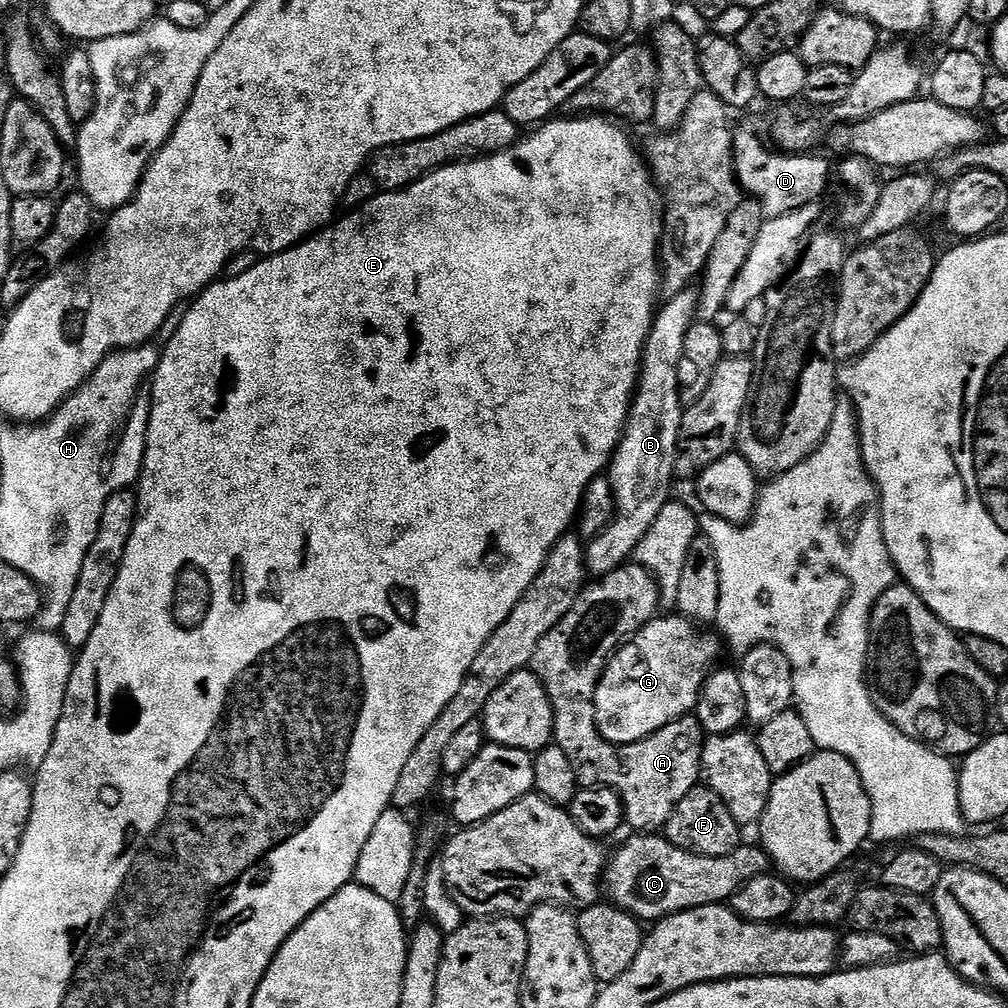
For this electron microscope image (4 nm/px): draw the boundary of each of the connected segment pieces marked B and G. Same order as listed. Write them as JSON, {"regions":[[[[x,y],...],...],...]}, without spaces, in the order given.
{"regions":[[[[685,290],[676,296],[668,296],[665,301],[665,304],[663,301],[659,305],[652,329],[648,331],[640,357],[638,387],[628,409],[628,420],[606,469],[616,499],[612,522],[586,544],[586,568],[596,578],[621,567],[635,553],[638,542],[646,530],[650,530],[662,506],[670,500],[668,487],[674,481],[676,443],[682,415],[675,365],[684,356],[682,342],[686,340],[686,330],[690,330],[697,319],[698,296],[695,291]]],[[[679,614],[653,618],[631,640],[616,649],[608,657],[608,665],[600,675],[596,694],[592,698],[592,719],[600,731],[600,737],[611,744],[633,744],[666,726],[680,720],[695,709],[700,691],[708,673],[717,667],[722,644],[715,635],[703,636],[689,620]]]]}

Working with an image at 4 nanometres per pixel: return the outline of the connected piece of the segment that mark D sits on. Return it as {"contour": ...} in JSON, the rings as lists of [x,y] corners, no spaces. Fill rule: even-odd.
{"contour":[[[737,131],[734,136],[734,169],[737,184],[759,204],[765,217],[785,216],[807,208],[819,198],[828,180],[828,164],[813,154],[789,154],[767,148],[756,132]]]}

